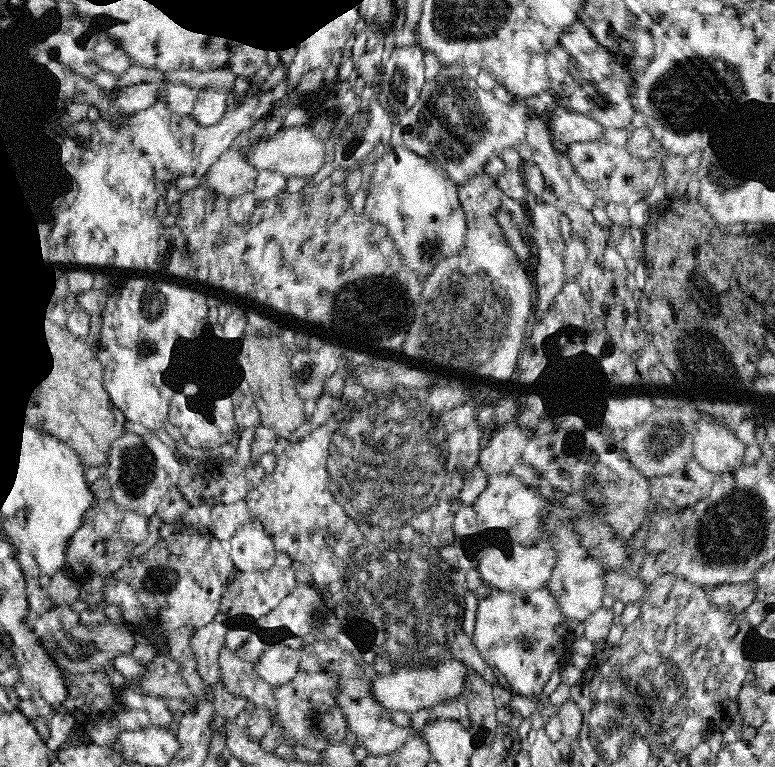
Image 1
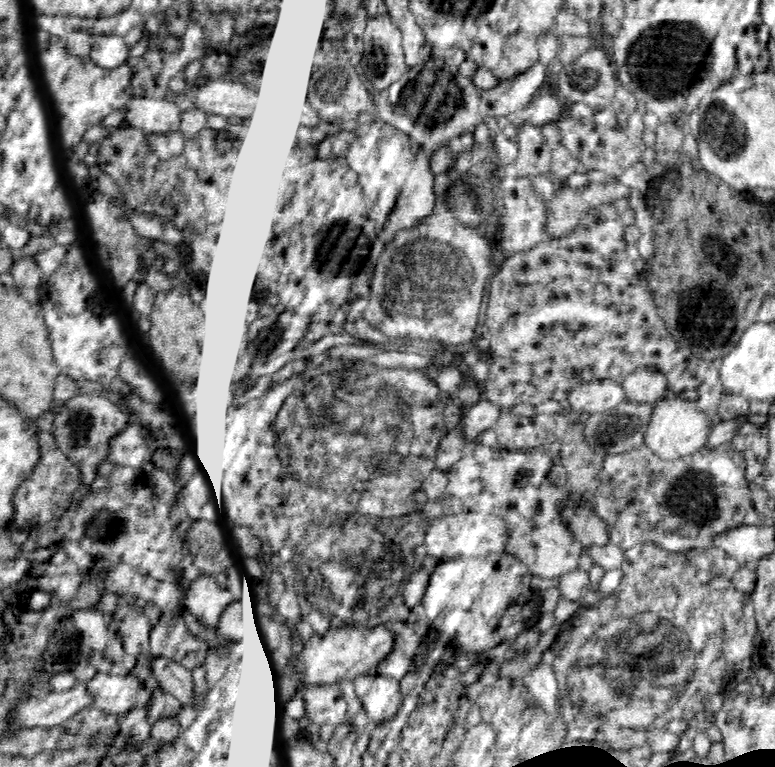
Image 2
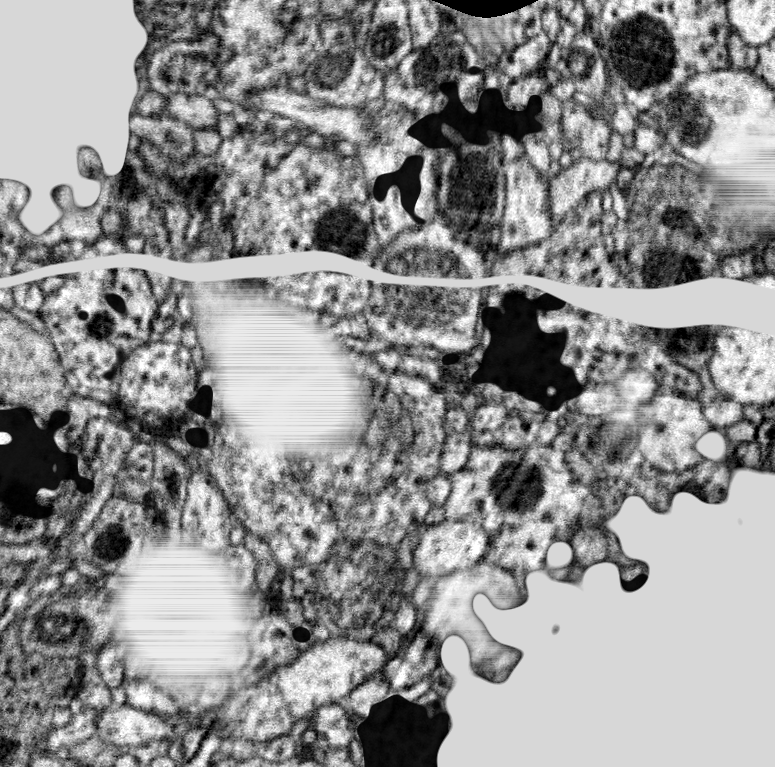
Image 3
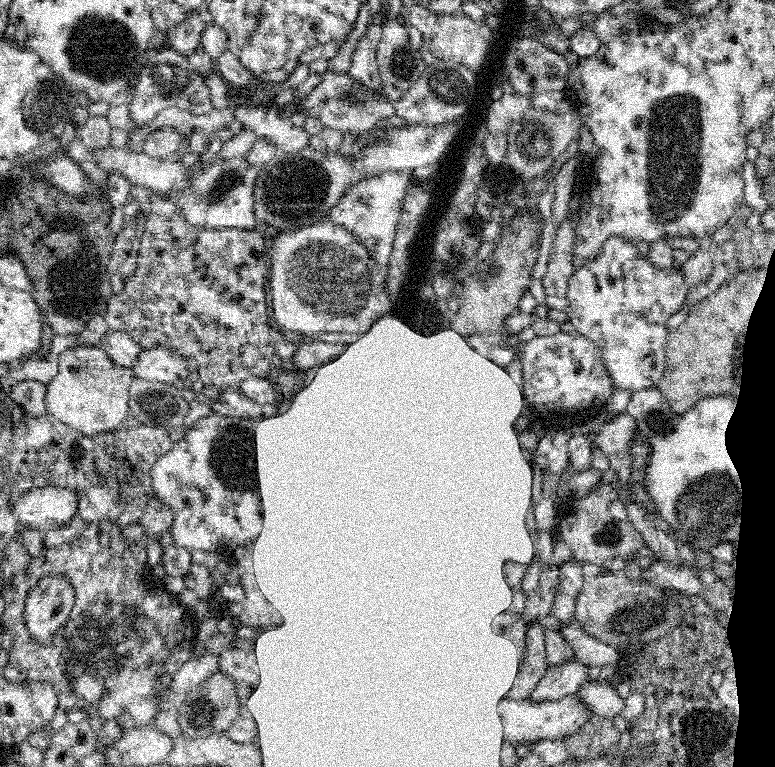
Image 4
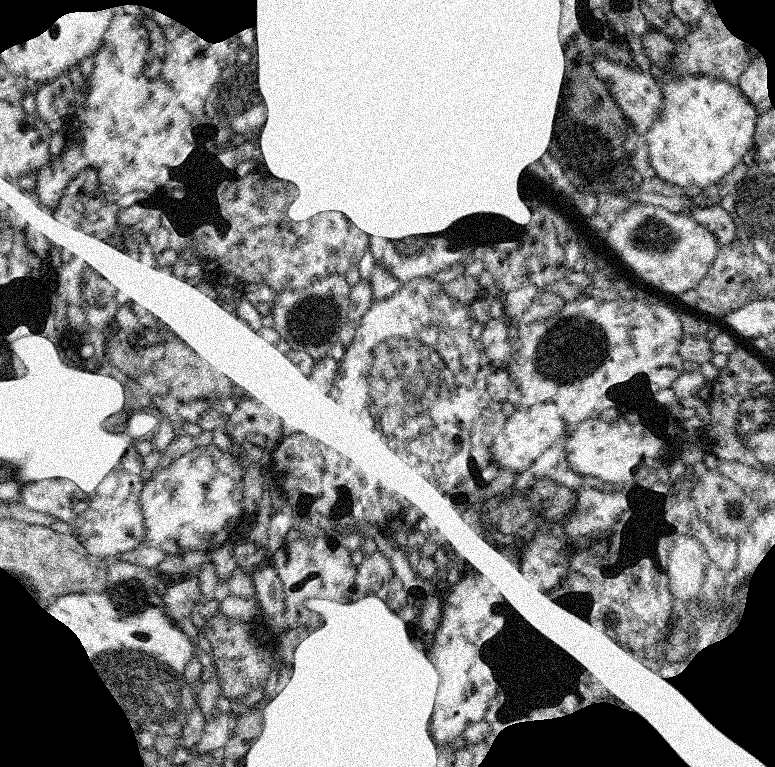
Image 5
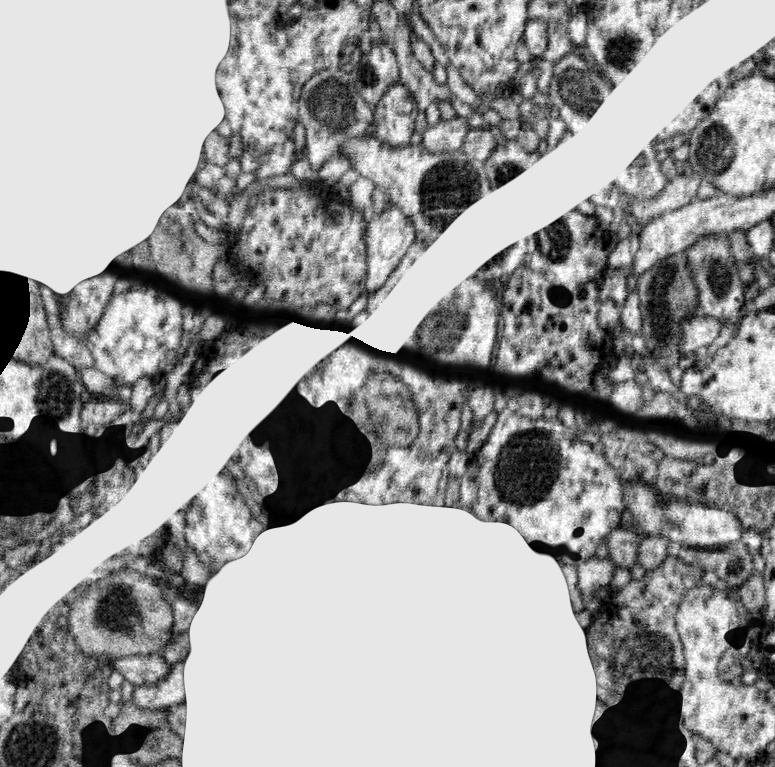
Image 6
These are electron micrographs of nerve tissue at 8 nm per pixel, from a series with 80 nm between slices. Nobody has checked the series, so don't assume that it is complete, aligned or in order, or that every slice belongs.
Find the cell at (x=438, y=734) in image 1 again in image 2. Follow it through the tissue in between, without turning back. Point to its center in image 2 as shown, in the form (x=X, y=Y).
(x=382, y=696)

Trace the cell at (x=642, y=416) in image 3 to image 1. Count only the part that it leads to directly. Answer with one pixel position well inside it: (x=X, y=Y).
(x=715, y=446)

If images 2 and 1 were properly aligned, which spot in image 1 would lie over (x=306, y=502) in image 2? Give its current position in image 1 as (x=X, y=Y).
(x=357, y=539)

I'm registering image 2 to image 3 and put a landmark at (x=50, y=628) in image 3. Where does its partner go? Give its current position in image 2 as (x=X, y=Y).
(x=46, y=600)

